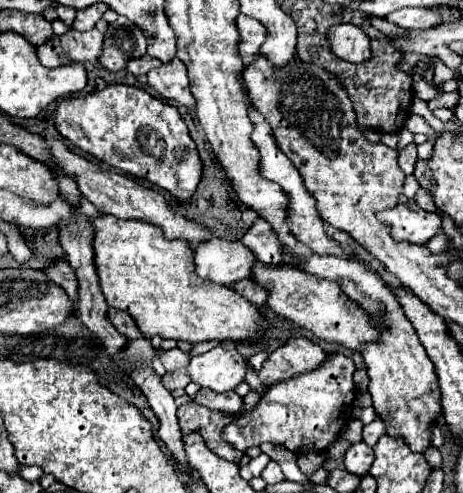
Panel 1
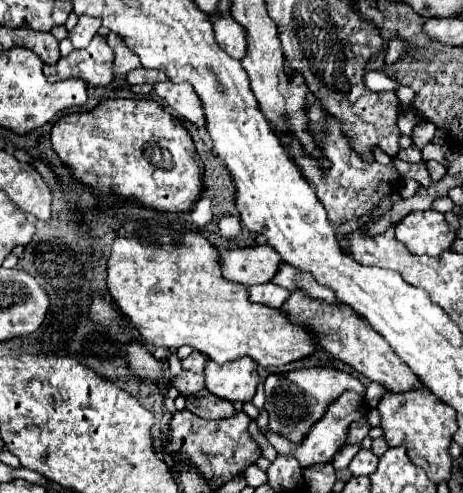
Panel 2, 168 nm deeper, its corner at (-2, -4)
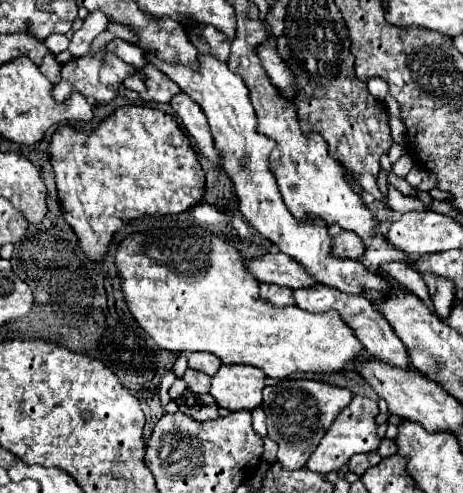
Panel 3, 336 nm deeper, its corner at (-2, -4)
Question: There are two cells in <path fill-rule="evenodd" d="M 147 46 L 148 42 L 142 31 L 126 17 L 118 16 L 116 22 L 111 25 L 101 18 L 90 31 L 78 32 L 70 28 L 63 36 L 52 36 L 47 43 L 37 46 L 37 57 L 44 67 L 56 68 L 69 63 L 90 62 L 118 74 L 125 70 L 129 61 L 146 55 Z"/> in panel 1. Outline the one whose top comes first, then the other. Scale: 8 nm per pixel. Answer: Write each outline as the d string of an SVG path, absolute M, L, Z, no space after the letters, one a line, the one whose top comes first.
M118 16L116 22L106 30L98 67L118 74L125 70L129 61L146 55L147 46L148 42L142 31L126 17Z
M101 18L90 31L78 32L75 31L74 28L70 28L63 36L52 36L52 39L48 40L47 43L37 46L39 62L42 63L44 67L49 68L56 68L69 63L85 64L86 62L98 66L108 26L108 22Z

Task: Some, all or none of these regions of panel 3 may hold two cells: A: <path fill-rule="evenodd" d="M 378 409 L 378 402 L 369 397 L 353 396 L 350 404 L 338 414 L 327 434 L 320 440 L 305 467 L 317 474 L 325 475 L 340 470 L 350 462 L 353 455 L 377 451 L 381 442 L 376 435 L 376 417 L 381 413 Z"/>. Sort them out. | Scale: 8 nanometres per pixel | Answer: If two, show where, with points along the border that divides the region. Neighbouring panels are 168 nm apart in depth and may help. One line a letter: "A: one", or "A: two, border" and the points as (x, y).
A: one

